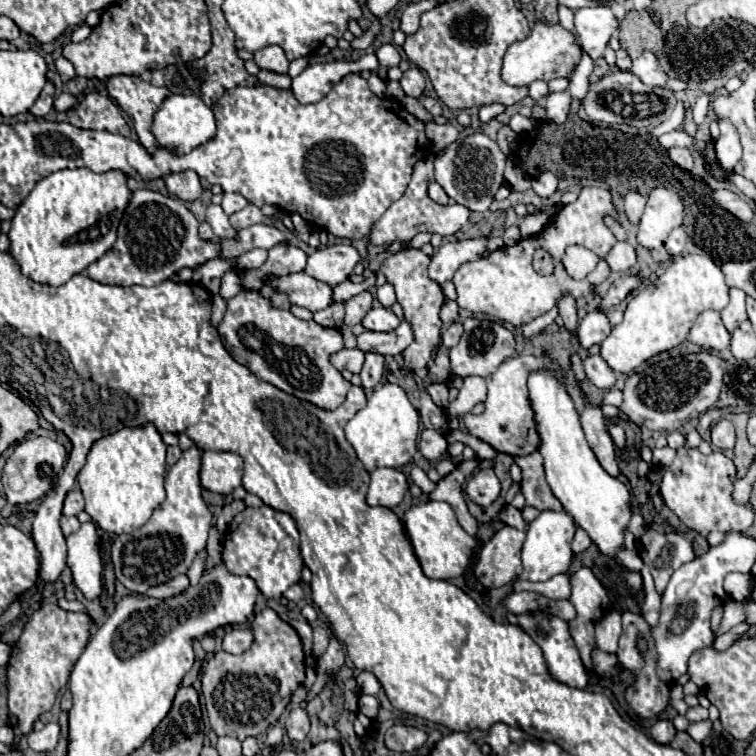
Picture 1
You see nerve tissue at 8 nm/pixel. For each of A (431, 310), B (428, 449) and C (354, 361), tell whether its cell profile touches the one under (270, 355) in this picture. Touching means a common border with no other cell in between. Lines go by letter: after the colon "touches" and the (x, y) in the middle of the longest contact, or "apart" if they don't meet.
A: apart
B: apart
C: touches (331, 363)

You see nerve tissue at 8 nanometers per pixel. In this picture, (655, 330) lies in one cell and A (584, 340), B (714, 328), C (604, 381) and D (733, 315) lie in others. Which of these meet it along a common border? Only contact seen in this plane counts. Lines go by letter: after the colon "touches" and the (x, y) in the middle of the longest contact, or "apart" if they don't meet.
A: touches (607, 335)
B: touches (697, 317)
C: touches (608, 364)
D: touches (728, 301)

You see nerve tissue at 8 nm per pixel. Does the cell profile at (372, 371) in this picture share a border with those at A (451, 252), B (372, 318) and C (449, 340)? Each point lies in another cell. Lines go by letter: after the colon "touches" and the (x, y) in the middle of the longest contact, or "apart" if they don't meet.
A: apart
B: apart
C: apart

